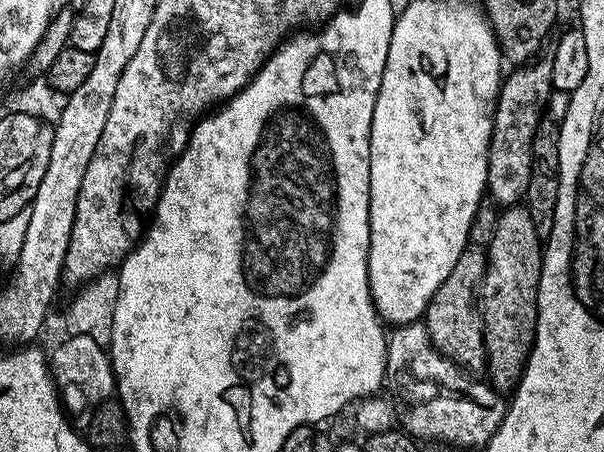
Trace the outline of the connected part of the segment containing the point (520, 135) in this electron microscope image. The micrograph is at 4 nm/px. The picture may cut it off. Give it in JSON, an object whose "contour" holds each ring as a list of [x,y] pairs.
{"contour":[[[547,59],[539,60],[512,68],[515,70],[502,78],[499,97],[495,101],[493,131],[489,143],[487,193],[490,200],[500,207],[520,204],[529,191],[529,175],[533,171],[533,135],[537,135],[537,127],[545,117],[543,108],[553,96],[551,62]]]}

